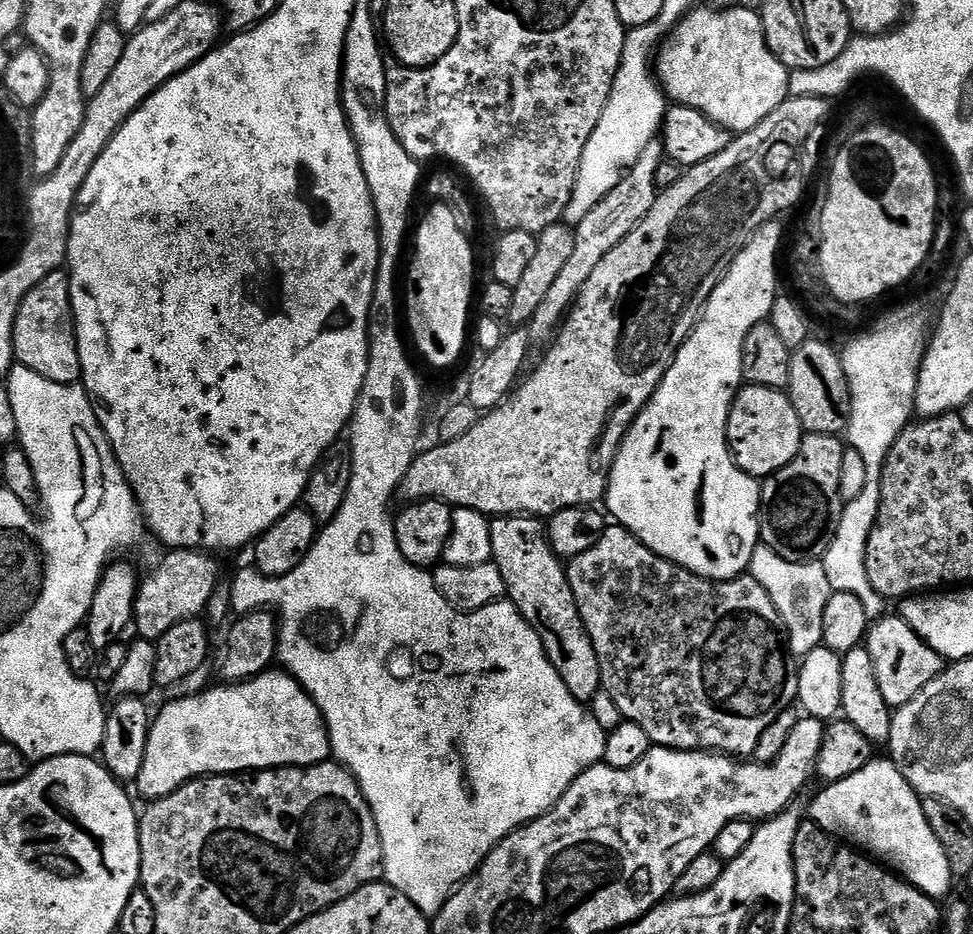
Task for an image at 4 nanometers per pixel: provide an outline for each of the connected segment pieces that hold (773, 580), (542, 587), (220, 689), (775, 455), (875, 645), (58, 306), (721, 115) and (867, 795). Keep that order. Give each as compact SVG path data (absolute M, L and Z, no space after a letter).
M757 546L752 555L750 575L760 583L762 590L766 590L766 594L770 594L770 602L774 602L778 610L788 651L793 657L803 658L823 645L822 614L826 612L826 602L833 593L823 563L787 560L774 554L774 550Z
M498 516L491 521L490 542L492 543L492 558L502 574L504 591L507 599L519 610L522 618L530 622L530 626L542 638L542 646L562 682L566 682L566 690L574 694L574 698L581 702L589 702L596 695L601 695L600 663L598 654L594 650L594 642L586 630L568 581L568 573L555 550L550 546L545 525L539 519L530 516Z
M269 670L252 680L220 682L194 693L192 697L169 700L163 706L165 708L160 713L155 713L152 728L148 732L142 768L134 781L134 788L148 796L149 801L169 796L175 788L197 776L247 774L273 768L305 768L323 764L332 756L328 728L318 706L302 685L283 670Z
M757 384L741 387L728 411L728 446L736 465L748 476L767 478L785 468L798 454L806 433L791 400L783 391Z
M885 614L879 620L871 621L866 647L870 662L874 662L878 690L882 690L882 698L893 710L906 706L906 702L910 702L918 690L934 682L934 678L938 678L946 667L944 657L937 654L918 634L914 634L914 630L910 630L899 614Z
M63 271L52 272L42 278L42 282L26 294L14 322L16 360L23 367L34 370L34 374L59 384L75 384L81 379L76 317L72 314L68 281Z
M697 6L686 13L672 29L663 47L657 51L654 75L664 89L665 97L673 105L692 107L731 134L749 132L771 112L778 110L784 100L789 99L790 70L770 50L759 12L751 12L739 6L721 9Z
M873 758L865 768L858 770L858 774L850 774L850 778L842 778L821 789L812 800L811 823L817 824L819 828L834 837L847 838L857 849L873 857L882 858L883 863L891 871L903 876L909 884L922 890L933 900L943 901L943 896L951 890L954 883L950 858L946 858L946 850L942 850L942 842L938 842L934 830L930 830L930 822L926 822L922 797L912 789L910 782L906 782L906 778L896 769L891 759Z

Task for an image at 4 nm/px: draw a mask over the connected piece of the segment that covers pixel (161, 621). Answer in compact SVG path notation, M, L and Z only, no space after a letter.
M173 548L165 551L160 565L139 581L136 600L132 603L132 619L135 635L141 640L159 642L178 622L199 617L209 607L216 583L220 580L217 557L195 548Z

